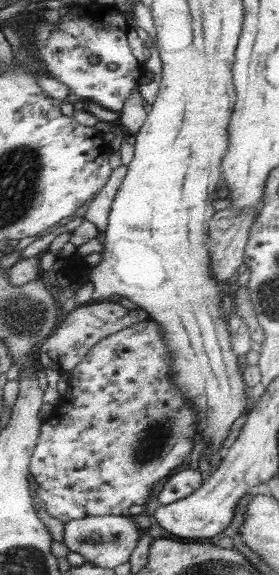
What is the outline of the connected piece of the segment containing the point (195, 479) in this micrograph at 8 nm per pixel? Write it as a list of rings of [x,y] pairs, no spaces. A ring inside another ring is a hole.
[[[187,469],[178,472],[164,480],[163,488],[159,493],[159,500],[162,505],[170,505],[185,497],[190,497],[197,489],[202,487],[206,476],[198,469]]]

